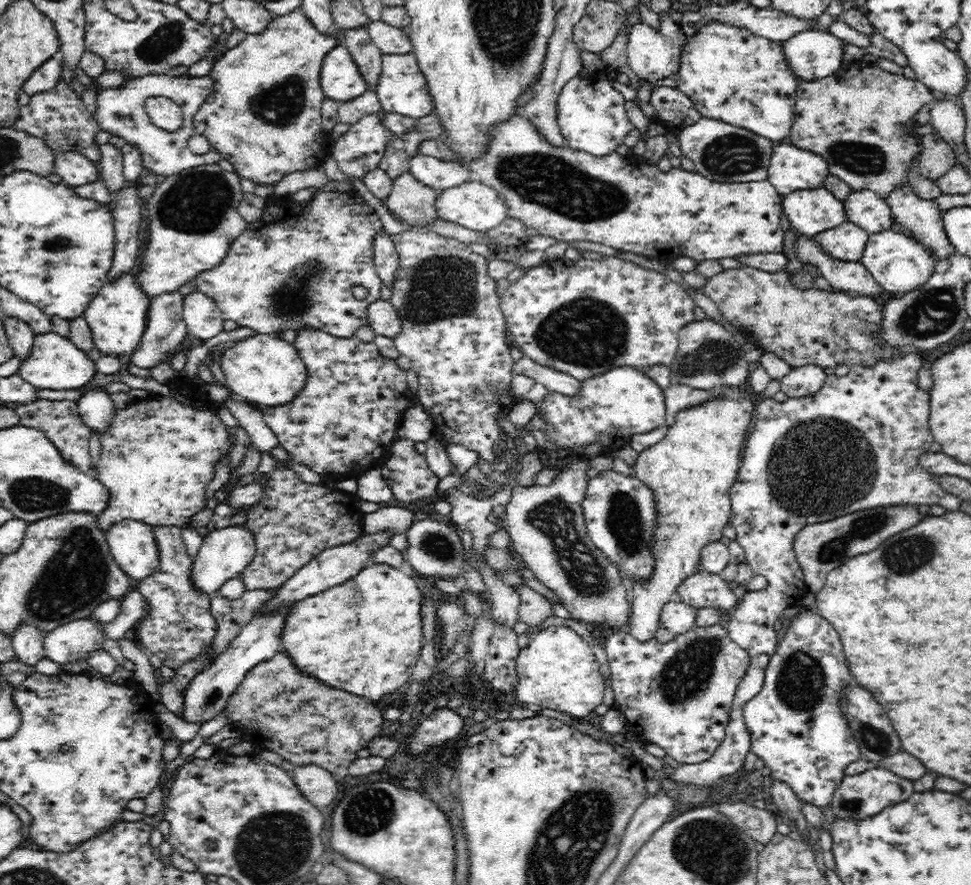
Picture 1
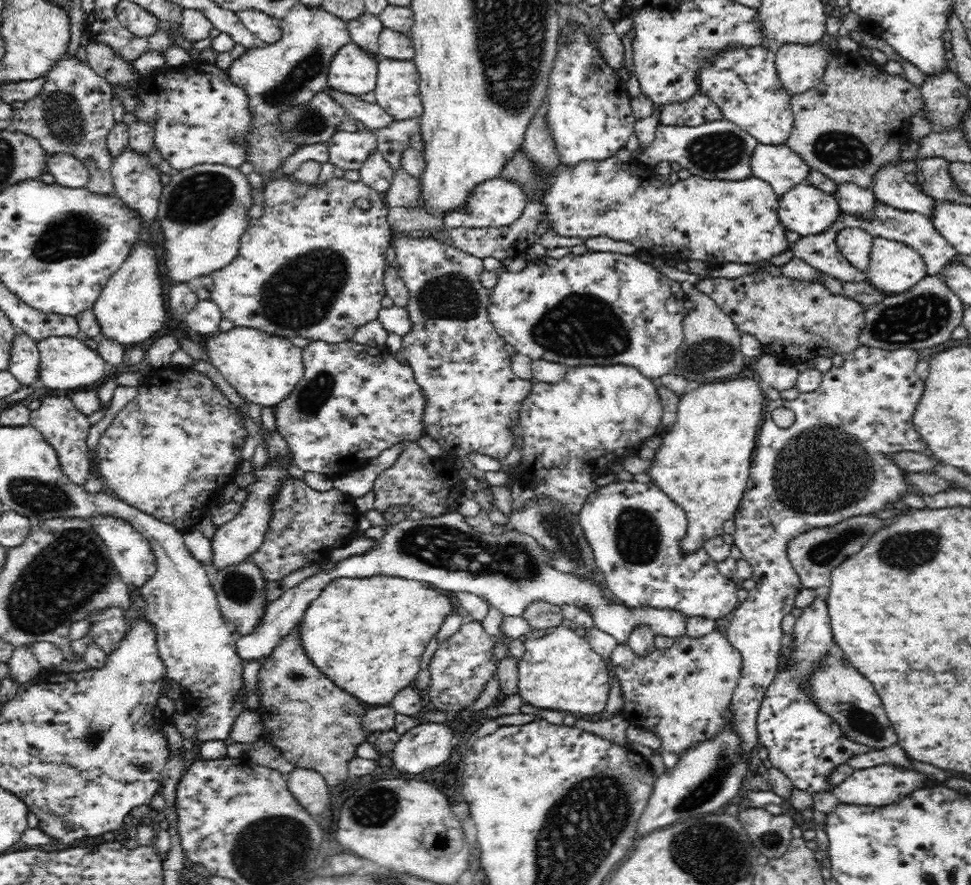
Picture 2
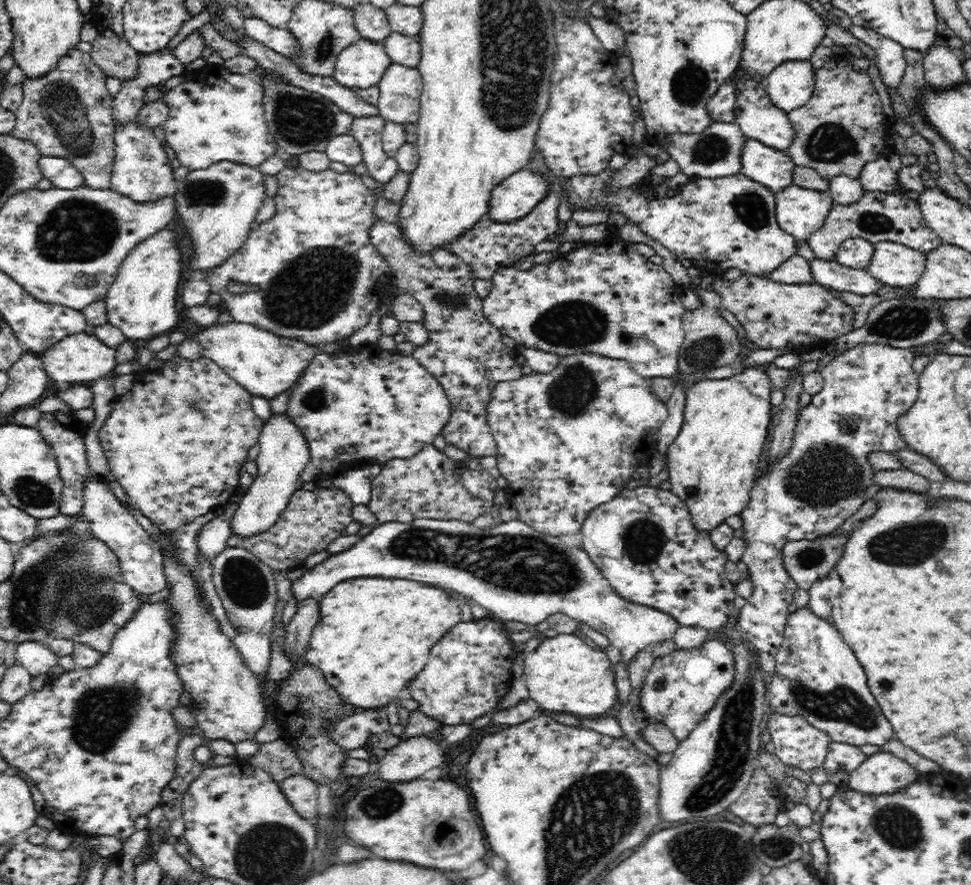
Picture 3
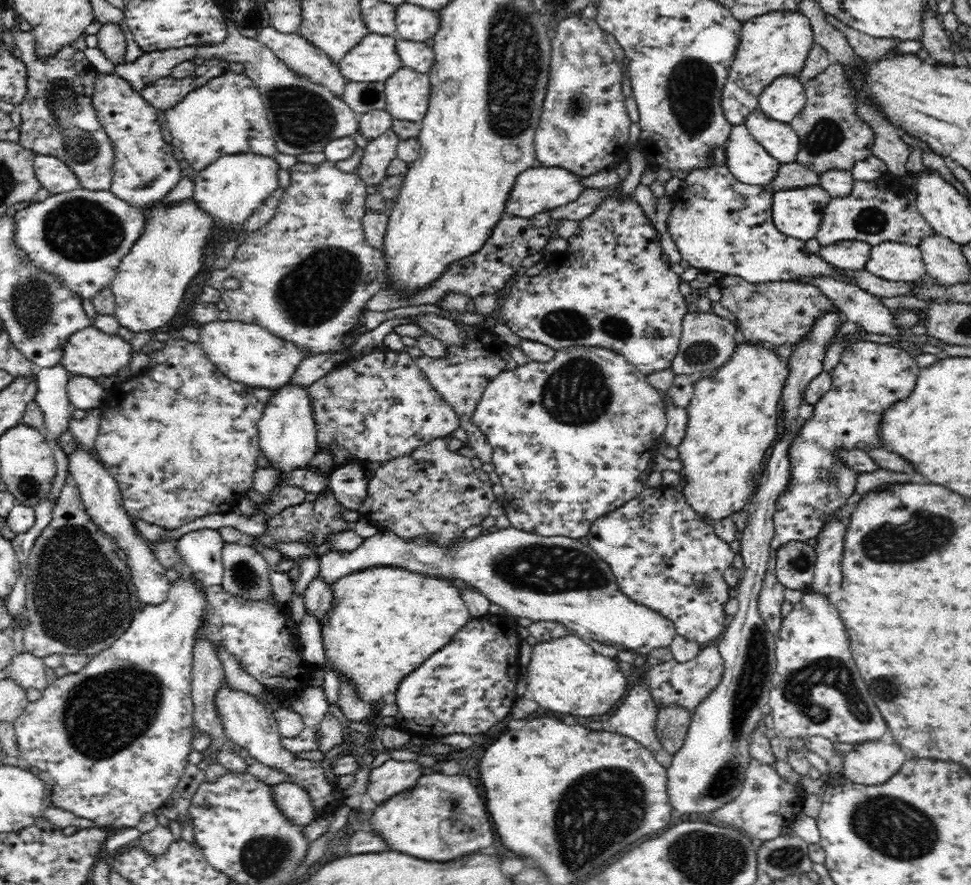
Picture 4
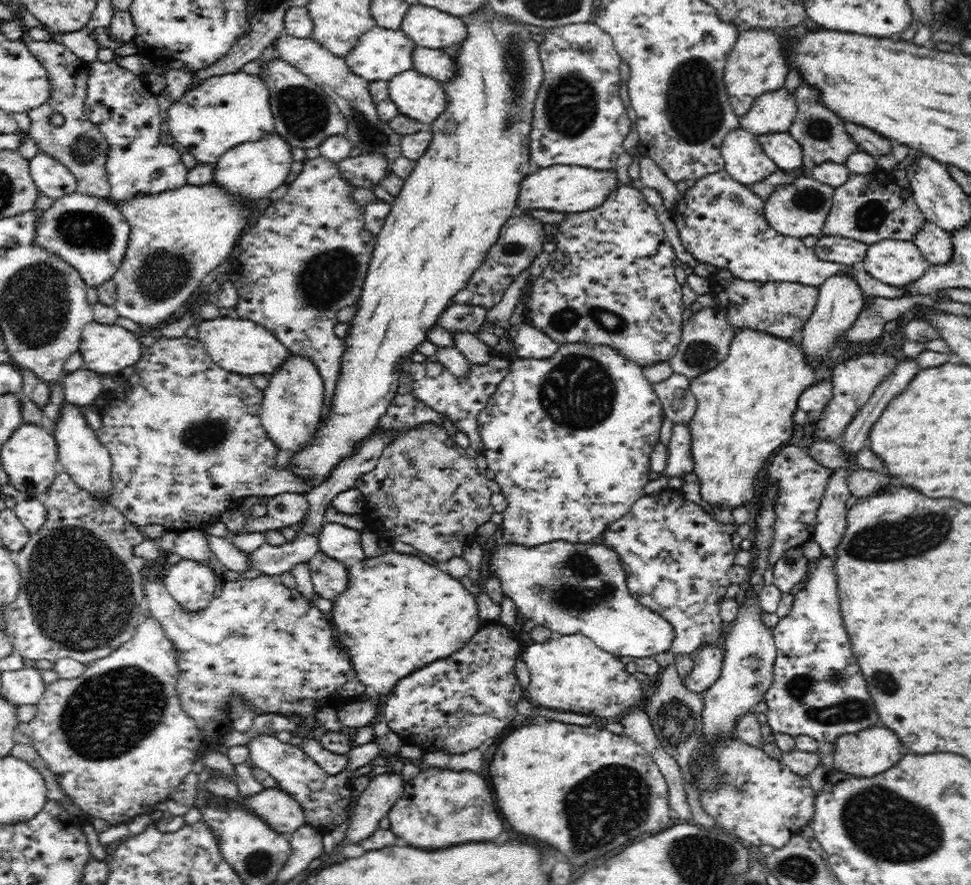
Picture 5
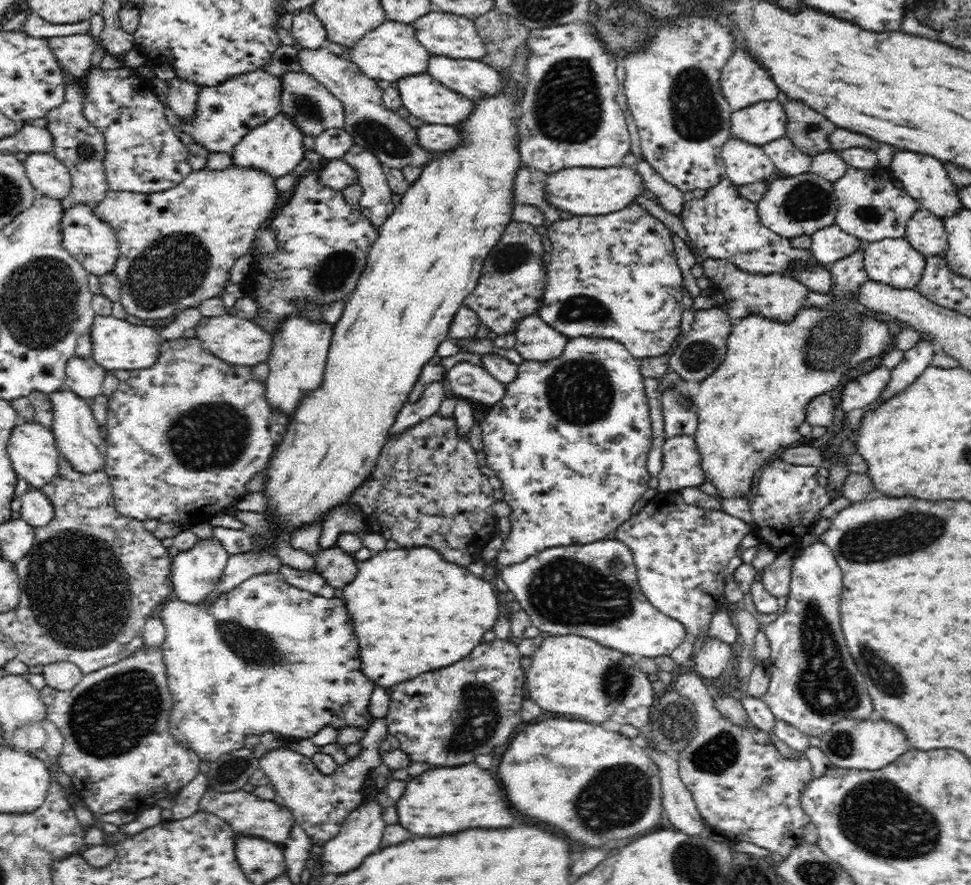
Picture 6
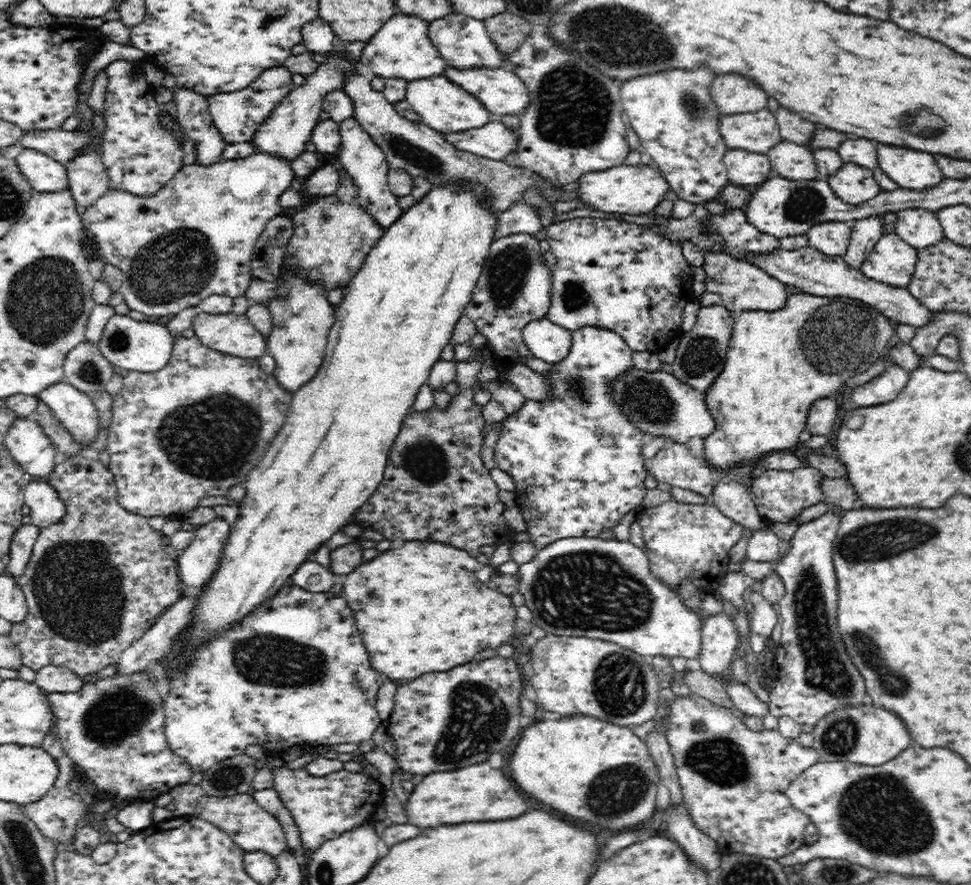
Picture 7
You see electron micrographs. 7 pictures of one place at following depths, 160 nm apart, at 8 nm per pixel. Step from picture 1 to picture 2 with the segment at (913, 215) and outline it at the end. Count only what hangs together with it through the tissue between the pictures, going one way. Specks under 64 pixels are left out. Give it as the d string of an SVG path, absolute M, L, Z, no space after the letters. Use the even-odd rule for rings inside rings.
M888 164L876 174L872 186L877 200L906 212L918 212L928 219L935 205L935 198L924 194L919 185L900 168L900 164Z

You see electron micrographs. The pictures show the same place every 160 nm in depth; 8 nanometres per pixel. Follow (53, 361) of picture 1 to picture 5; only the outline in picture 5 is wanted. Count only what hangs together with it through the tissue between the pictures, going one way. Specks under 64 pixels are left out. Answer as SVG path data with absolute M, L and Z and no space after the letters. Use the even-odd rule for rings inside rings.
M92 321L82 329L79 335L78 351L84 357L83 368L92 370L99 375L114 374L119 376L120 371L127 366L134 366L140 360L144 348L137 333L127 331L116 323L105 325Z

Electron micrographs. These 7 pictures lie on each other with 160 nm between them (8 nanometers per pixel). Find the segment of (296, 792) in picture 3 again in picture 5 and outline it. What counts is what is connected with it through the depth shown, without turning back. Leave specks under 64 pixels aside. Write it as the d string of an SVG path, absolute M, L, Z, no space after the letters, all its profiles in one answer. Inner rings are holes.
M278 787L265 788L262 792L249 796L249 806L253 807L276 831L294 832L305 824L305 811L292 794Z

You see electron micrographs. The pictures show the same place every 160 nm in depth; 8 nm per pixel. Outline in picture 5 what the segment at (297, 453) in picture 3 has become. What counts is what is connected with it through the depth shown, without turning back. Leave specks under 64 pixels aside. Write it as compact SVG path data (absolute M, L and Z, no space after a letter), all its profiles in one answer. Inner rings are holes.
M290 354L289 360L270 375L269 379L261 404L260 420L263 432L266 432L267 440L276 449L286 448L294 452L303 450L321 426L324 392L322 375L306 357Z

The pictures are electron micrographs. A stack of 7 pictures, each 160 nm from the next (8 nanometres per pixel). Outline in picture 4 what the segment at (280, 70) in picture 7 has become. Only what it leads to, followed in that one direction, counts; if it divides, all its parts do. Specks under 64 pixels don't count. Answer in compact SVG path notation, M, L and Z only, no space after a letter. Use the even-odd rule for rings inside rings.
M226 71L224 76L217 75L210 79L210 82L204 83L200 87L196 87L194 90L190 90L186 95L183 96L183 100L178 102L174 108L166 113L166 121L164 123L165 131L168 136L168 140L171 142L174 150L178 156L186 159L186 161L193 168L194 172L204 170L206 166L214 162L217 158L226 155L240 154L240 153L256 153L258 156L270 158L276 153L275 138L273 137L273 131L271 130L271 124L267 119L266 105L263 103L258 85L245 73L234 73L233 71Z

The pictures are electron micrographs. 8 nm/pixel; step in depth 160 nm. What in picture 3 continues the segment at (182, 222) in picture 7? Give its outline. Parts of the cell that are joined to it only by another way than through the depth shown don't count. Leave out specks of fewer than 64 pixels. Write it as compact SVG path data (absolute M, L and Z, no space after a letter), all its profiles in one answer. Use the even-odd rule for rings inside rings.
M166 226L140 242L119 266L115 281L103 300L107 324L120 329L127 339L143 344L147 339L171 332L178 324L176 300L182 282L182 252L178 248L178 229Z

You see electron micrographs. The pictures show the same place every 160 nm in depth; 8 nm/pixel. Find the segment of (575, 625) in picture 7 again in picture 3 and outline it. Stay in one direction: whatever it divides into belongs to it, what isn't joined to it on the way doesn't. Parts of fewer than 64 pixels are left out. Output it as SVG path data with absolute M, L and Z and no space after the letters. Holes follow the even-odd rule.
M420 518L410 523L388 522L377 525L350 549L332 553L315 567L306 569L300 575L301 578L292 583L292 596L297 598L300 605L306 600L320 599L340 582L352 578L378 578L378 576L406 578L406 580L434 584L444 590L454 590L462 596L468 596L472 602L480 604L488 611L494 612L496 618L504 622L514 620L542 628L546 618L556 613L566 614L578 622L586 622L592 630L604 634L621 652L622 661L614 664L614 684L618 693L617 702L623 706L626 706L633 689L628 664L634 658L634 654L650 648L654 643L672 639L679 627L673 615L649 606L636 605L618 596L584 549L568 546L559 537L538 532L518 518L506 523L498 521L485 529L477 528L462 519Z

